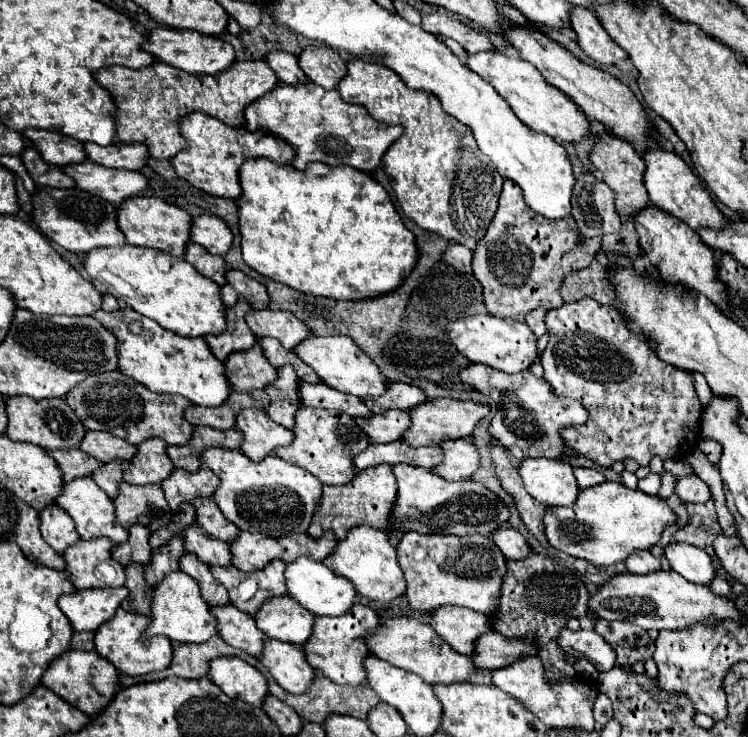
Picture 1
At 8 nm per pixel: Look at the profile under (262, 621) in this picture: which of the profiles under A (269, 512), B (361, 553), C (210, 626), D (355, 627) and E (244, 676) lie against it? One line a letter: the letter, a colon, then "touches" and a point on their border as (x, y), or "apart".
A: apart
B: apart
C: apart
D: touches (312, 632)
E: apart

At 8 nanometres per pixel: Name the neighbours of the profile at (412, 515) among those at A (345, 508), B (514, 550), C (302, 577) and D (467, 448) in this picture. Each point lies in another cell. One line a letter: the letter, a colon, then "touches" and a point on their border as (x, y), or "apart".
A: touches (395, 502)
B: touches (498, 528)
C: apart
D: touches (449, 480)

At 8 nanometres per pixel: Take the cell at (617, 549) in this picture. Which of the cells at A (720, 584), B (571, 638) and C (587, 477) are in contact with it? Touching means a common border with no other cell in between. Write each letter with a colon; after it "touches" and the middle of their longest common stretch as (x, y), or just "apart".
A: apart
B: apart
C: touches (594, 485)

